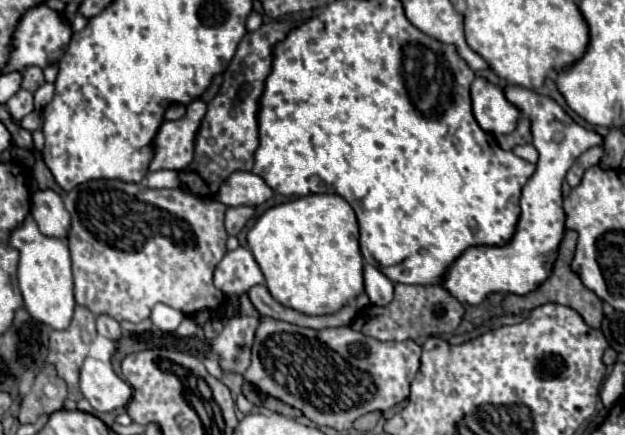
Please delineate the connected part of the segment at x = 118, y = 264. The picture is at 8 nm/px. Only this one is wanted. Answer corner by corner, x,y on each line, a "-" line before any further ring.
92,180
70,190
64,204
72,216
72,228
66,240
72,254
74,298
78,306
88,308
92,314
104,312
118,322
142,322
158,302
184,314
194,314
206,308
214,312
226,300
226,296
212,284
214,264
226,254
228,238
224,230
226,206
222,202
206,202
180,188
152,190
136,182

